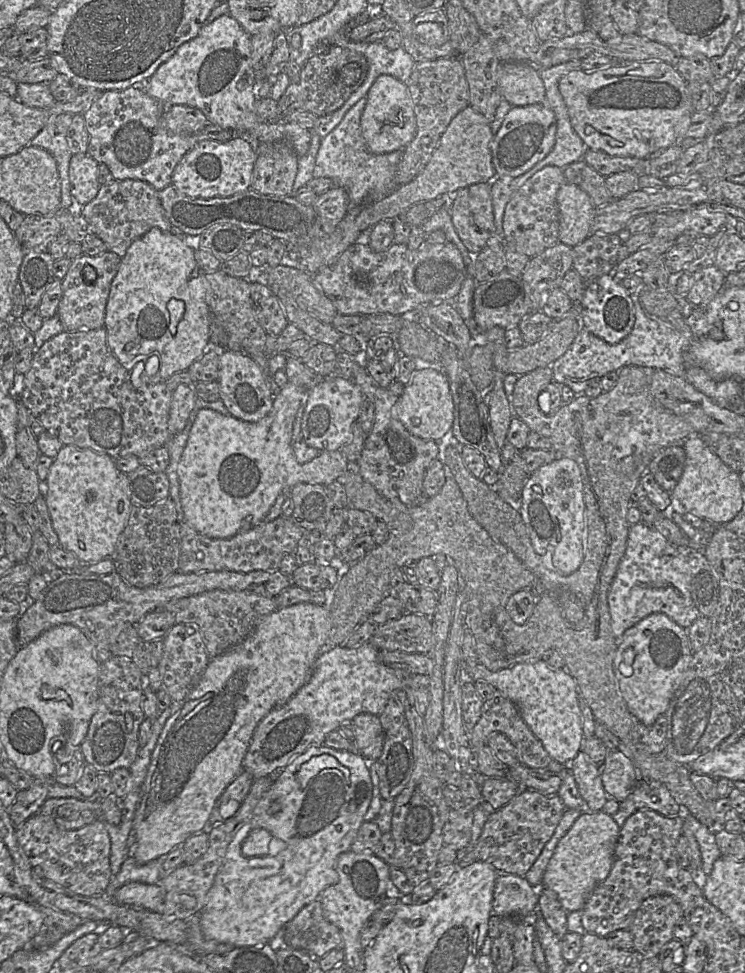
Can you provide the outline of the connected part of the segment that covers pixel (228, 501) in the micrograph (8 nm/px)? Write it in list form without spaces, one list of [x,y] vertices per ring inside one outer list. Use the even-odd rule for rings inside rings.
[[[289,381],[274,395],[270,412],[257,422],[223,415],[209,408],[202,408],[197,412],[178,465],[181,507],[185,522],[192,529],[209,538],[231,538],[264,521],[277,497],[290,491],[295,485],[327,486],[336,480],[342,481],[348,471],[358,470],[357,462],[349,462],[342,451],[320,452],[308,463],[297,462],[293,450],[293,426],[303,400],[303,392],[304,390]],[[247,516],[252,517],[252,525],[246,523]]]

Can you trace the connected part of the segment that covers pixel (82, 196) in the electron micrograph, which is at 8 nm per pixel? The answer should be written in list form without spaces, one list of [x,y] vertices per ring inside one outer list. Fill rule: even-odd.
[[[73,154],[69,164],[70,192],[73,201],[83,206],[98,194],[98,162],[88,154]]]

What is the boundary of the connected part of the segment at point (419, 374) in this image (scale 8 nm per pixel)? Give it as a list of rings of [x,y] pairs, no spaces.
[[[433,367],[416,369],[395,404],[394,413],[414,436],[438,442],[449,430],[452,430],[454,421],[453,399],[446,376]]]

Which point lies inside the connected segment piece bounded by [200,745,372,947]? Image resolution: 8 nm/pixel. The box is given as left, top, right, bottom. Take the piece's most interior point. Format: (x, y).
(323, 793)

